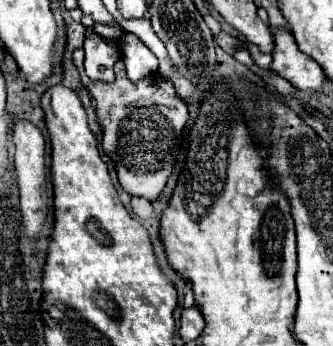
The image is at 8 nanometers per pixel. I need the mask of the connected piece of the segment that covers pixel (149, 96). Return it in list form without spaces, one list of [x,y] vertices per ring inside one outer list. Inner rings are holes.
[[[83,51],[73,53],[73,63],[81,73],[81,83],[95,99],[97,117],[103,129],[103,151],[115,163],[117,179],[123,191],[133,197],[157,201],[173,173],[177,155],[183,149],[183,131],[189,119],[187,105],[177,97],[173,85],[159,75],[131,83],[123,61],[115,63],[115,81],[91,81],[83,71]]]

